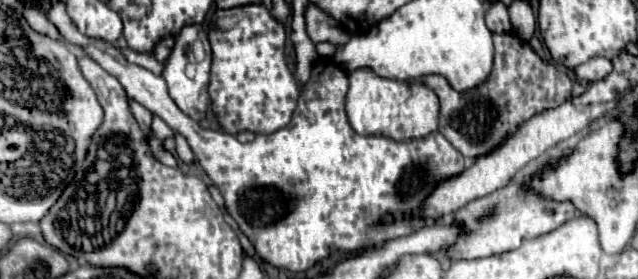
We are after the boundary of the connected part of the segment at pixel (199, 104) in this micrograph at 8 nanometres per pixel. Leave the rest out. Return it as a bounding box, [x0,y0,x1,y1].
[163,26,211,120]

